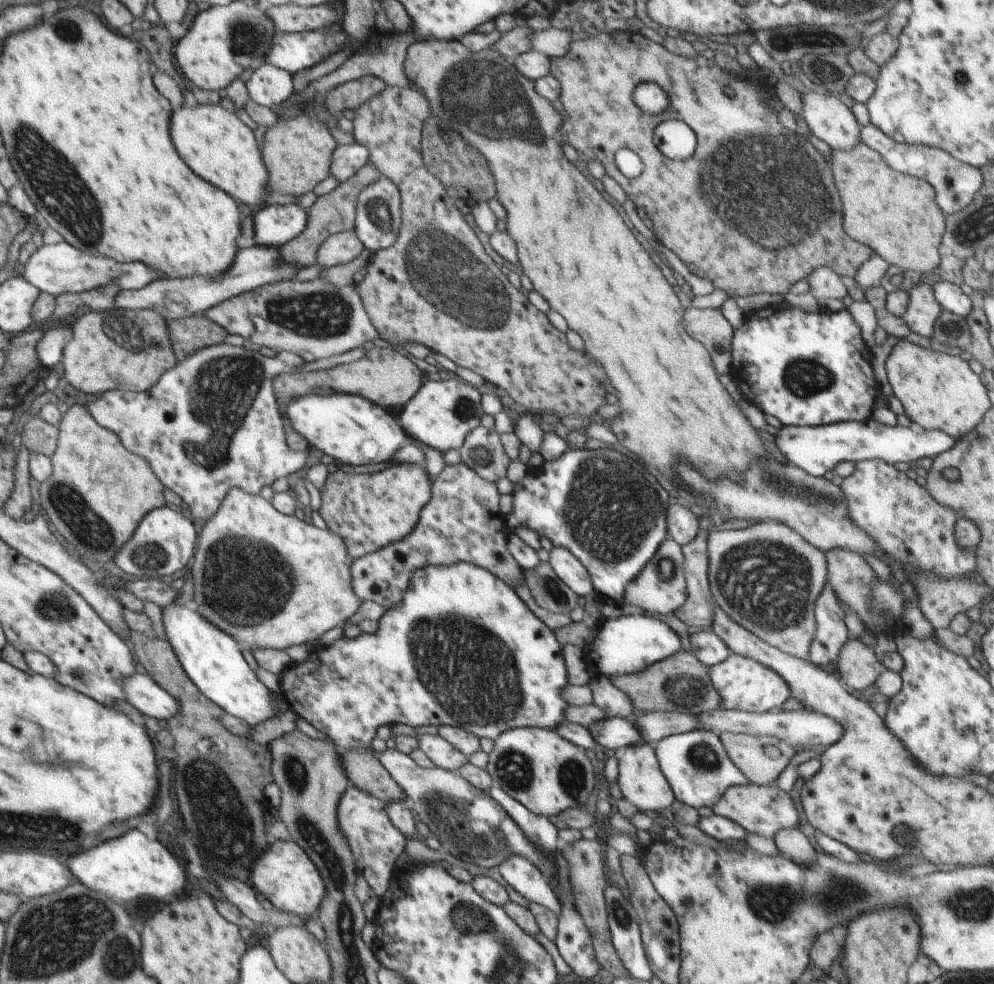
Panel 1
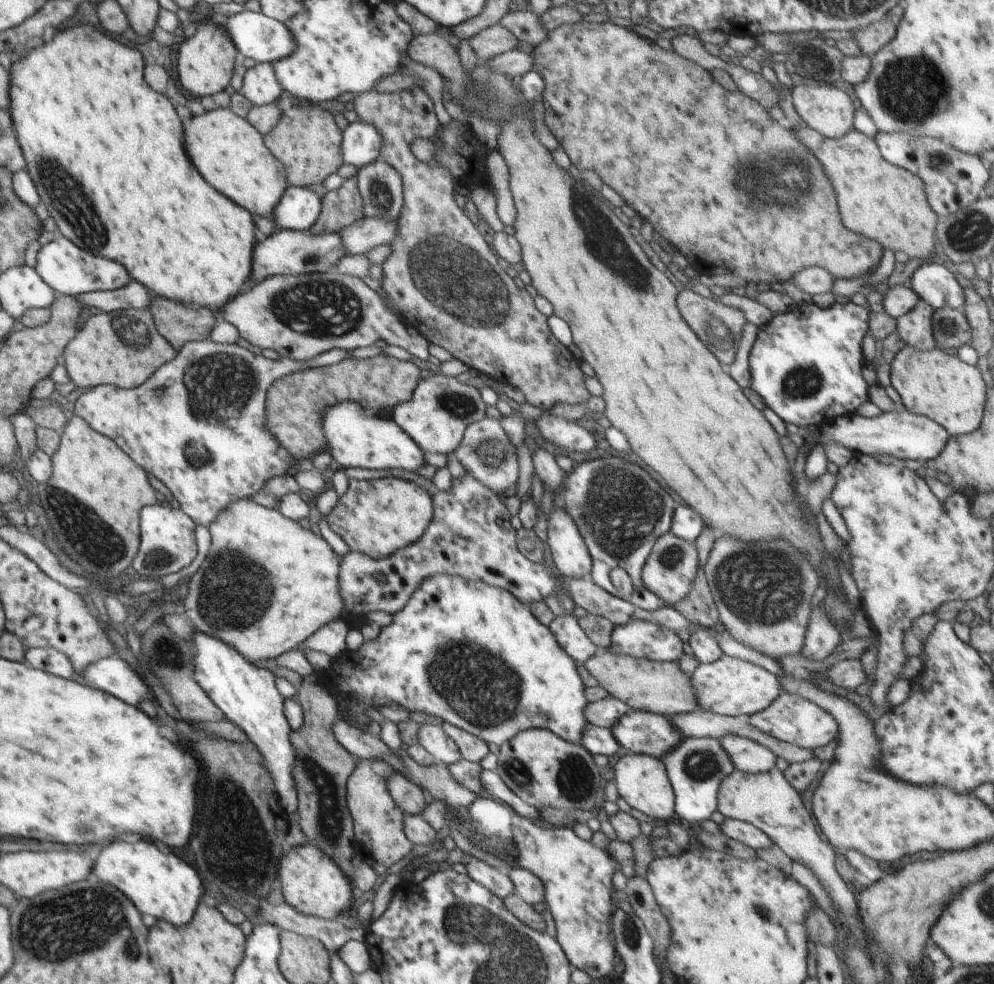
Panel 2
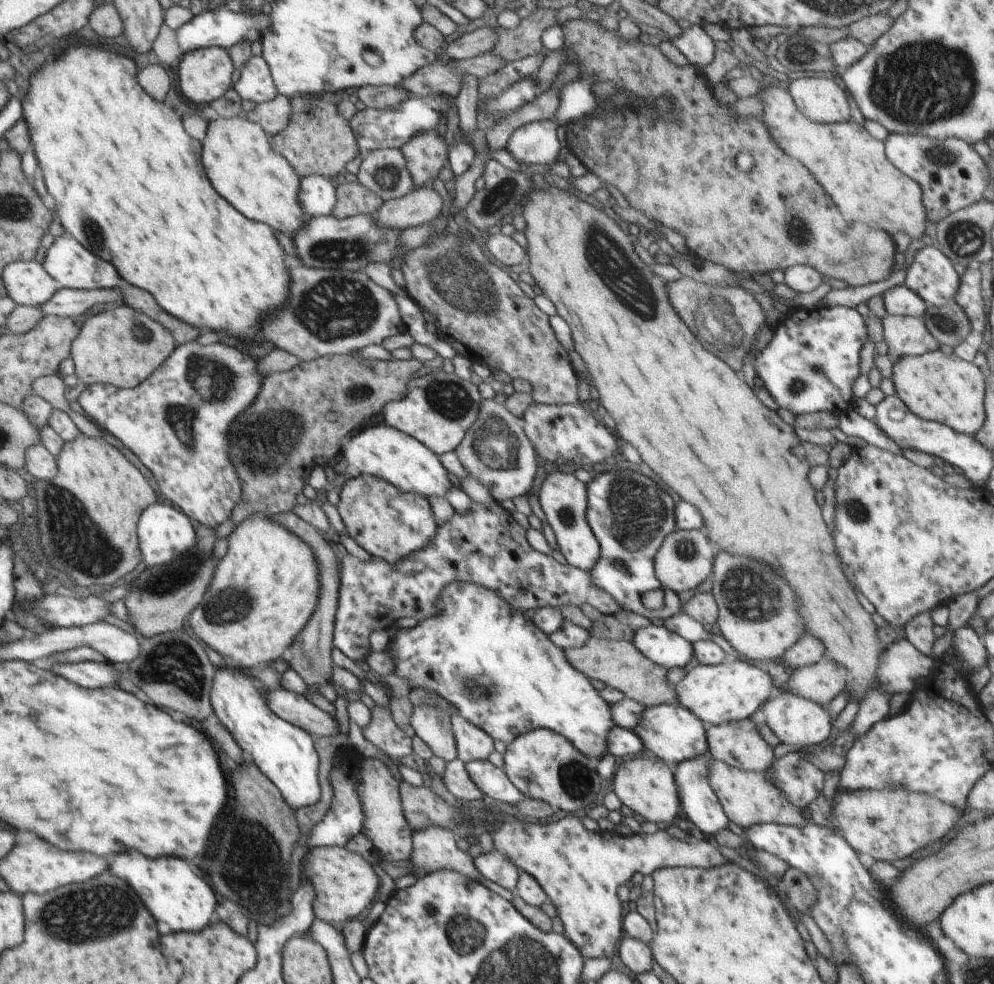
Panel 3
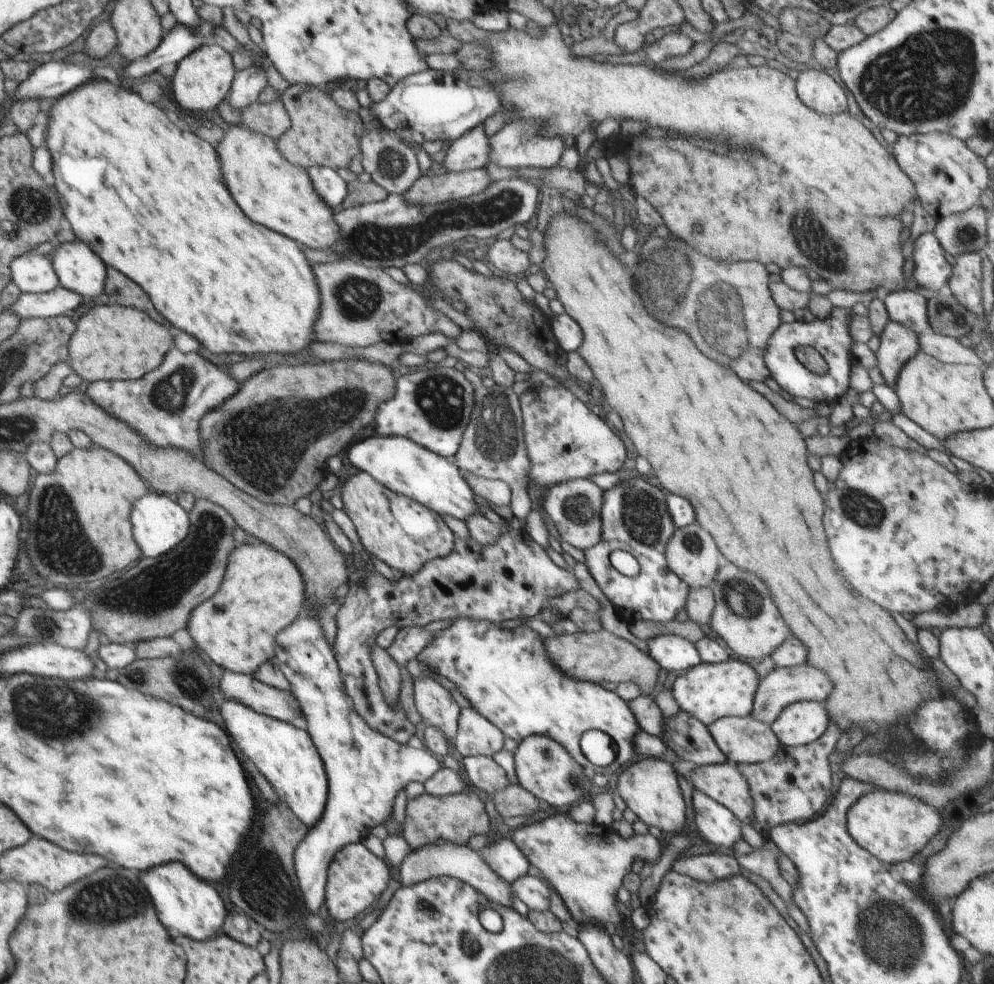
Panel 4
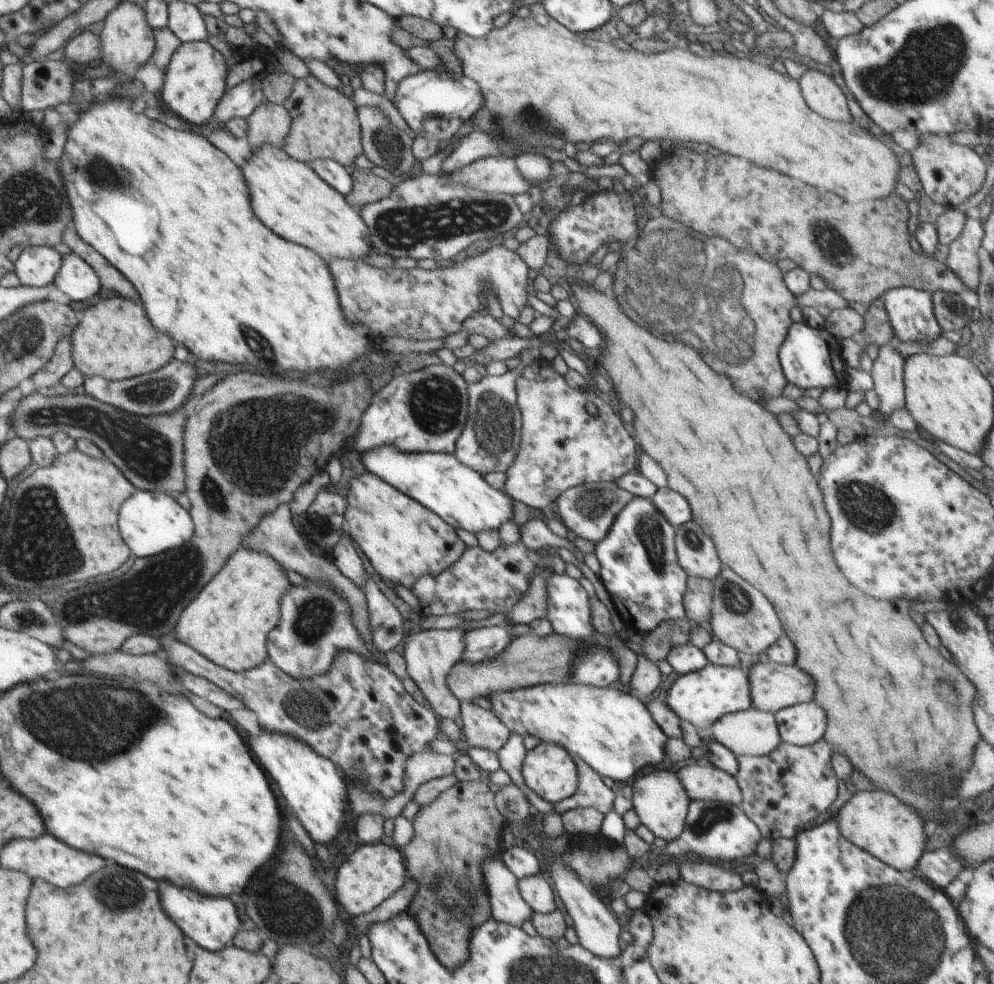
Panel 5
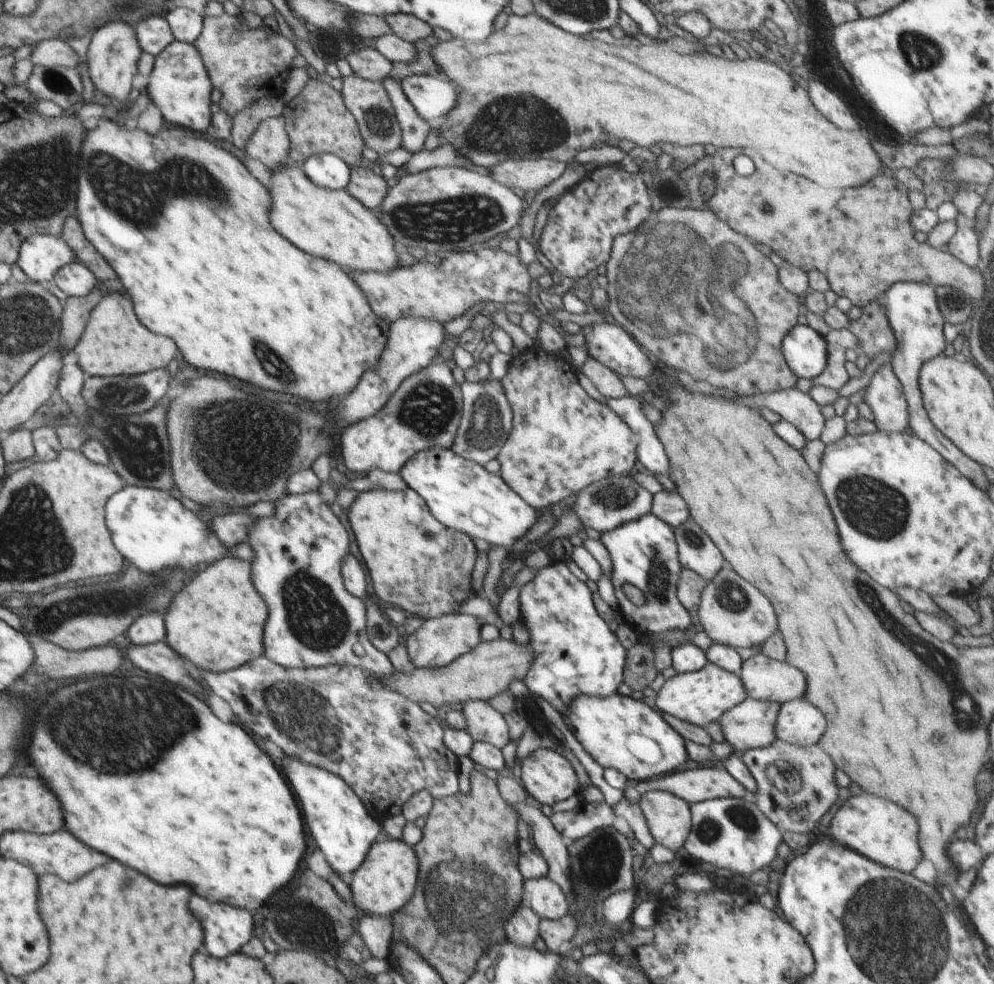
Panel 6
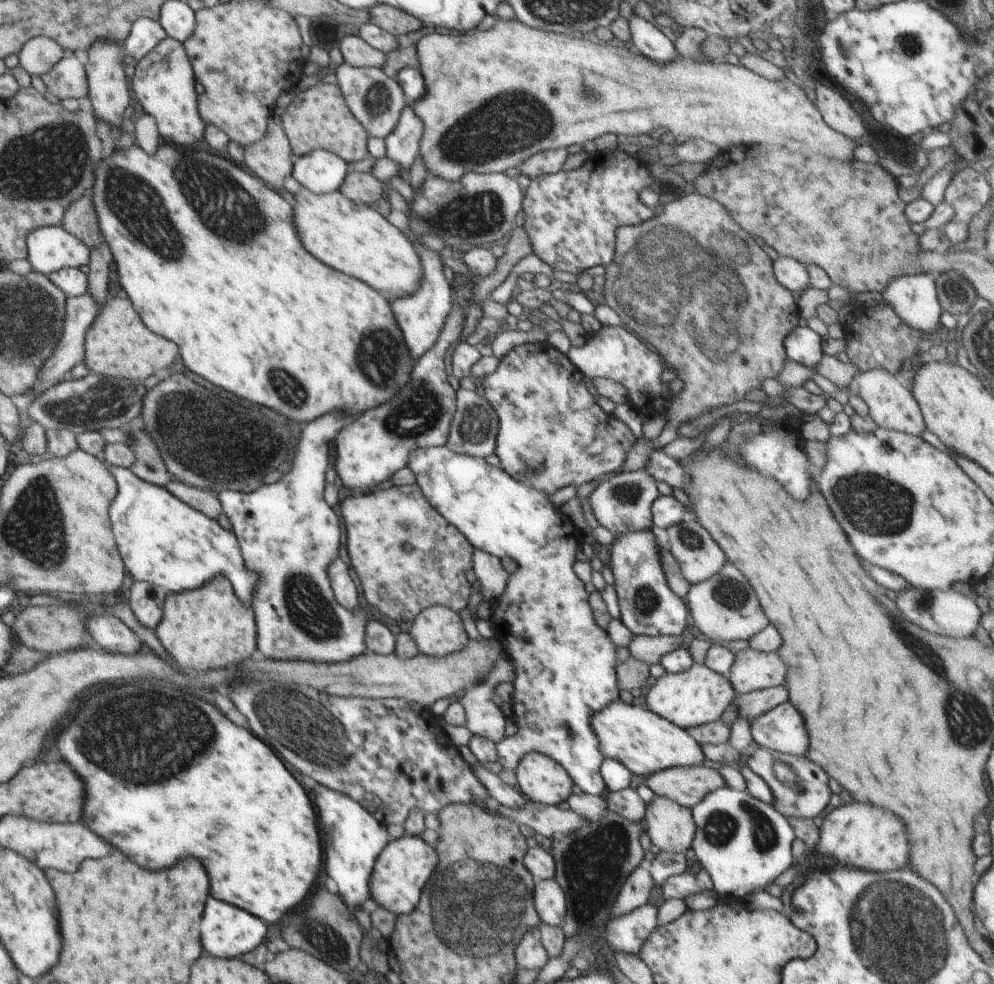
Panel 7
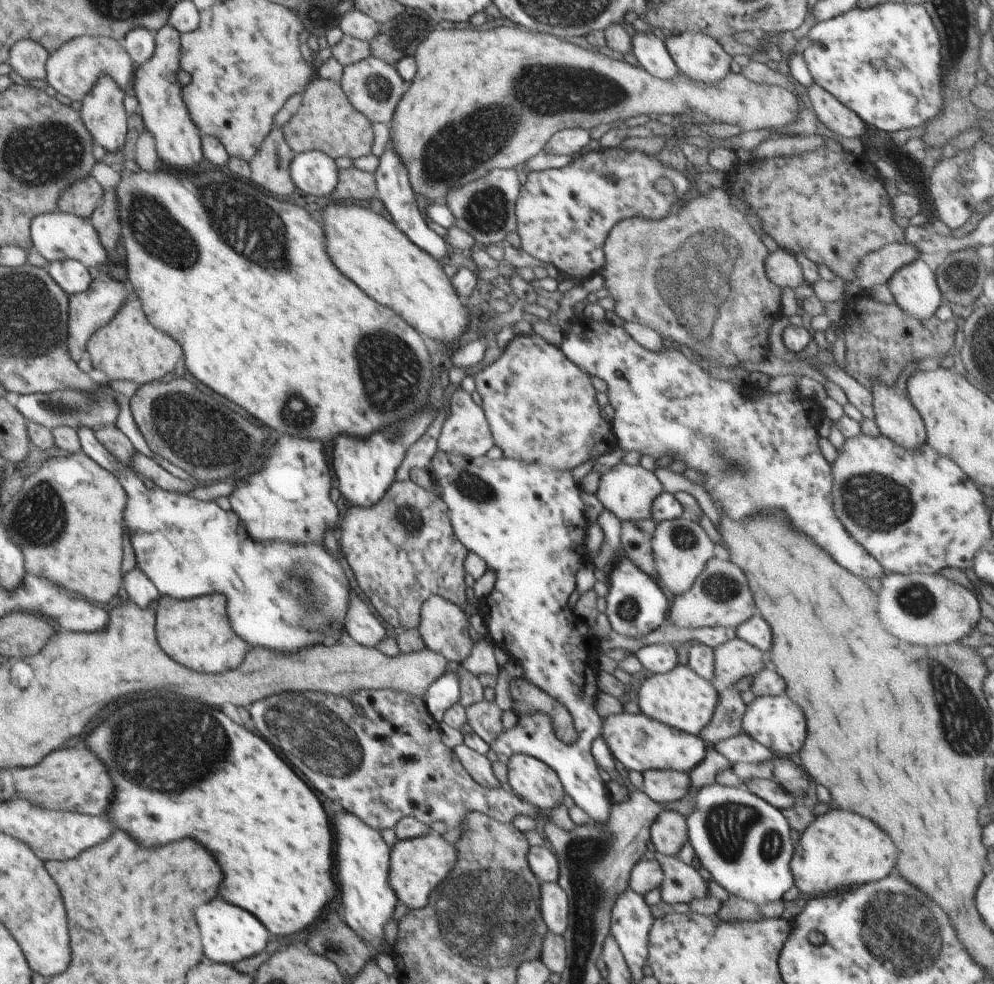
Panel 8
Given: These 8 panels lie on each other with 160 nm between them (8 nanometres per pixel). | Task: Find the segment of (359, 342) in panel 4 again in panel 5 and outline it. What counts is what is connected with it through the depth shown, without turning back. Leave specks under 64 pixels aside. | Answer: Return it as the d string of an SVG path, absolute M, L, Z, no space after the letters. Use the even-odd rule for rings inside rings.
M504 245L489 247L479 256L466 258L464 262L445 263L436 272L420 269L396 269L394 267L378 268L368 265L360 259L339 259L332 257L327 263L334 284L338 286L338 298L344 318L352 325L365 326L375 337L402 337L415 341L433 341L445 339L458 333L466 318L479 307L478 294L482 286L490 287L492 293L500 302L503 313L516 320L520 311L528 305L528 269L517 251L512 251Z

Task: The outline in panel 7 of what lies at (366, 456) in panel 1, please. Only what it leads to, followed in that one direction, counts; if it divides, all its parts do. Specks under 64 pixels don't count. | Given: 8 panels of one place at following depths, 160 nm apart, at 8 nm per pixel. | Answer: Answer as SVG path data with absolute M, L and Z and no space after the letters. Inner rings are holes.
M442 445L414 449L409 454L407 466L414 473L416 483L429 504L460 530L474 548L485 550L499 559L509 556L518 562L518 570L511 574L504 594L494 603L489 620L494 627L494 639L516 662L511 708L518 732L496 744L498 761L504 769L515 771L525 754L542 753L559 762L573 784L577 784L584 793L594 796L604 794L607 786L600 765L605 758L600 752L599 740L589 718L619 699L619 660L617 646L610 639L608 631L596 622L589 603L590 594L574 572L579 530L562 515L560 507L549 502L550 495L532 488L525 479L519 481L504 469L489 465L483 458L462 455L457 449ZM522 706L526 706L530 712L526 712L528 722L522 720Z

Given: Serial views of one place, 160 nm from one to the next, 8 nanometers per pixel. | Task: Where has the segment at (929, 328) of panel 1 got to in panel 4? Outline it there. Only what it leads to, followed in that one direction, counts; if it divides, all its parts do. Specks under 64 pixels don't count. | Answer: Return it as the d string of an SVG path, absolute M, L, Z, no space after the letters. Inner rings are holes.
M887 322L880 335L881 343L877 354L879 368L886 385L894 387L900 369L916 353L920 352L919 336L915 330L899 322Z

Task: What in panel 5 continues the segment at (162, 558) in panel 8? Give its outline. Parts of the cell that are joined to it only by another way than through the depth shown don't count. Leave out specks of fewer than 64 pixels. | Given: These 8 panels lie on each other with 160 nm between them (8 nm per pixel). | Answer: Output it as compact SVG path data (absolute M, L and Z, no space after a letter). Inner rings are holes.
M138 489L120 507L119 532L122 532L122 538L132 554L148 558L187 543L194 534L194 525L189 511L174 495Z

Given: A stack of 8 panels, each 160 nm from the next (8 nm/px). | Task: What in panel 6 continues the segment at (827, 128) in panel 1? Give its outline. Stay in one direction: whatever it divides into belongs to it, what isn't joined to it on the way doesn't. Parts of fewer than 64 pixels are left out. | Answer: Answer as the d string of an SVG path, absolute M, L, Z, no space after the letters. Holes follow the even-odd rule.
M815 77L808 80L808 94L814 106L826 117L832 124L838 128L844 128L849 131L860 131L858 120L854 119L851 110L844 104L844 101L820 83Z

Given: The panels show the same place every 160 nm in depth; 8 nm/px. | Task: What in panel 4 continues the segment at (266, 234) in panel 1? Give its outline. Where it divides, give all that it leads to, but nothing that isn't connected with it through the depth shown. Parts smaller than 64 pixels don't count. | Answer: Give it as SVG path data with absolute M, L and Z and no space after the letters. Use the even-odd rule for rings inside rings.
M314 165L307 168L307 173L313 182L313 187L317 190L318 196L334 213L341 210L348 194L348 186L336 170L328 166Z

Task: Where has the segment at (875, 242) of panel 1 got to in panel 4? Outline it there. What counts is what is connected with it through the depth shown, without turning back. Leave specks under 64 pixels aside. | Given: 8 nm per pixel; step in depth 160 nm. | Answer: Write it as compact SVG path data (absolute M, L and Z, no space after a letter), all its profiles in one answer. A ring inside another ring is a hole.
M558 24L542 28L542 32L538 37L533 37L527 32L527 30L519 31L509 28L507 31L486 32L484 38L486 38L486 42L488 42L490 48L492 48L492 61L495 64L495 67L492 70L495 72L501 72L504 76L512 78L512 80L497 84L494 87L501 94L503 109L514 108L514 110L516 110L516 116L513 120L542 119L545 122L545 127L541 130L542 136L553 137L560 135L562 138L567 138L568 136L576 138L579 134L582 134L586 128L590 128L592 122L602 122L602 120L606 120L608 116L614 116L614 118L628 118L628 120L630 120L630 118L632 118L632 120L650 120L650 122L654 122L654 124L658 124L658 126L668 126L668 130L678 130L680 134L686 134L686 136L712 138L712 140L718 140L718 142L728 140L730 144L736 144L736 146L748 146L748 144L752 144L752 146L760 148L764 154L770 154L778 164L782 164L784 170L794 172L794 174L796 174L802 182L806 182L808 186L816 186L816 188L822 190L822 192L828 192L828 190L830 190L830 200L832 200L842 212L852 214L852 216L854 216L854 214L862 214L862 216L898 216L900 212L904 212L906 209L911 210L913 201L917 197L914 183L910 180L910 177L907 174L904 174L904 171L900 166L898 166L893 154L890 154L888 148L885 148L880 144L880 142L874 137L874 134L872 134L872 132L864 126L860 120L852 117L849 112L826 116L816 114L814 110L806 108L804 103L798 98L795 80L778 69L768 67L768 65L757 67L750 65L748 68L742 69L731 69L726 67L722 72L713 73L708 80L702 80L702 82L690 82L690 80L684 80L681 75L680 78L676 78L676 75L666 76L666 74L662 74L662 72L665 71L660 71L657 66L655 68L658 72L654 69L651 70L650 68L647 68L642 63L634 64L634 66L614 66L612 63L596 64L596 62L591 60L592 57L588 57L586 60L584 60L584 58L582 58L582 60L580 60L580 58L573 58L572 54L570 54L571 47L568 48L568 44L566 42L564 43Z

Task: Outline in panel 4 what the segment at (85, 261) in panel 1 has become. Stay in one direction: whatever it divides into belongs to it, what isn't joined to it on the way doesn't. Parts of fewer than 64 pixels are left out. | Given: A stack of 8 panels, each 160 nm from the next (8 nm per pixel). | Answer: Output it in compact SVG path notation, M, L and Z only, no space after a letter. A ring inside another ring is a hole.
M80 239L60 244L52 252L51 263L59 285L77 292L86 302L102 294L107 265Z

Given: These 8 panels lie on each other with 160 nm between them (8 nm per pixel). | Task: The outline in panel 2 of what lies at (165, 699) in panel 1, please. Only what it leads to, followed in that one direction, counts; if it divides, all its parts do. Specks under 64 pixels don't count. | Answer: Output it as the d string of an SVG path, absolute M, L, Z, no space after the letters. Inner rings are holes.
M119 656L100 659L78 674L83 675L88 684L137 709L142 700L153 703L156 699L144 675L134 671L132 666Z

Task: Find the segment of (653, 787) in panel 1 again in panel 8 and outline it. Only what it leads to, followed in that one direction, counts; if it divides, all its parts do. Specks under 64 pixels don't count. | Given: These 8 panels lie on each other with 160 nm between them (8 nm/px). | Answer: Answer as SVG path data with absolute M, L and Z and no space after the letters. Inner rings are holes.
M664 810L657 814L649 833L656 852L667 857L676 856L689 842L686 817L674 810Z

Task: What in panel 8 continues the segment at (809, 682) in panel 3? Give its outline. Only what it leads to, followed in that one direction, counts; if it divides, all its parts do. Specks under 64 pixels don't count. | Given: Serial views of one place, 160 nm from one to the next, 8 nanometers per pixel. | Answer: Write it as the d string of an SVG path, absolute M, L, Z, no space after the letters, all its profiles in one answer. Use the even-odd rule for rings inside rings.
M736 636L714 648L714 683L719 690L732 687L746 676L755 677L768 669L767 653Z

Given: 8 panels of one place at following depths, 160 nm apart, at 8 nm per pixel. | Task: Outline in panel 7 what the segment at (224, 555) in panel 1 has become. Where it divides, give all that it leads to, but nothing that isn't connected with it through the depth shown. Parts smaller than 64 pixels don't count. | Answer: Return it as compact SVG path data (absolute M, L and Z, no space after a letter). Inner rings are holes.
M222 576L197 589L168 592L155 635L180 669L195 674L224 670L226 665L238 666L258 651L253 607L241 601L232 584Z

